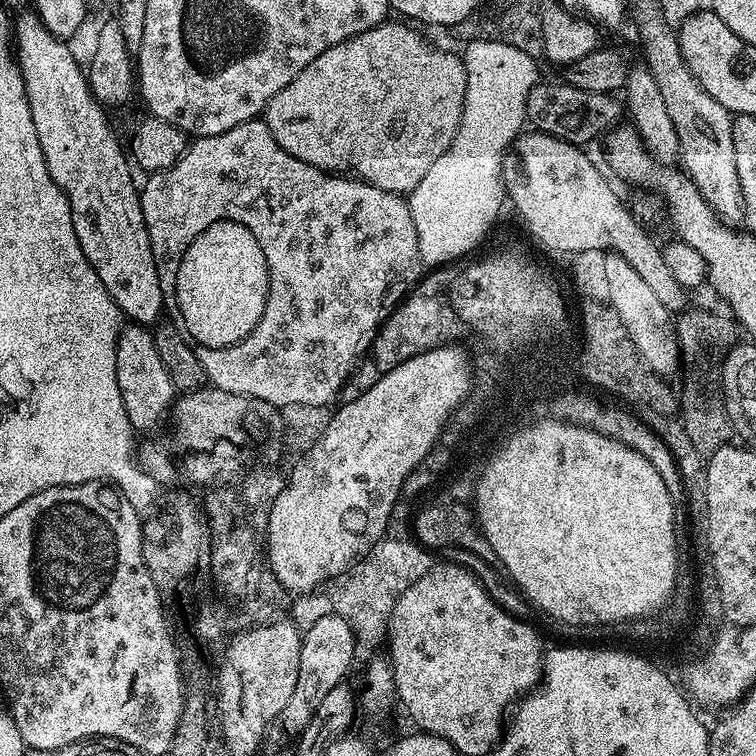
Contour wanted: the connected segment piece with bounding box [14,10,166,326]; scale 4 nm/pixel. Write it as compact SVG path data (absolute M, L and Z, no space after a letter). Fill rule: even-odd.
M28 10L17 20L15 17L14 56L24 79L30 114L34 114L34 130L38 130L38 142L42 142L48 173L70 202L82 254L94 266L94 274L102 278L102 286L121 313L131 323L152 326L161 319L166 294L158 282L140 193L137 185L132 185L133 169L108 125L107 111L88 88L85 69L64 44L61 37L46 30L35 11Z

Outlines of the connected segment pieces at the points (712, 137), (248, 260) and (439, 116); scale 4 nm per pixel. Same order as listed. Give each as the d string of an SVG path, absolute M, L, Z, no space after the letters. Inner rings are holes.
M648 12L640 24L640 36L644 39L643 63L658 84L658 91L681 142L683 171L719 219L729 226L739 225L744 218L744 194L734 156L733 113L727 112L721 104L714 102L714 98L710 98L710 94L706 94L706 90L702 90L682 58L675 27L668 28L662 17Z
M229 220L212 223L187 247L179 263L174 299L182 318L183 331L193 343L203 348L229 348L240 343L261 320L268 288L268 260L250 230Z
M382 23L376 28L358 33L357 36L351 36L349 40L328 45L326 51L318 54L318 58L314 58L314 62L307 64L289 84L282 90L278 90L278 94L274 94L274 98L262 113L262 119L267 124L270 134L274 134L278 146L282 146L282 150L294 154L294 158L329 174L354 174L355 179L378 186L378 190L410 194L418 186L418 182L422 182L422 178L426 178L430 166L434 166L434 162L438 162L438 158L442 158L442 154L446 154L450 142L454 142L454 138L460 135L460 119L467 90L466 70L463 59L457 53L455 56L452 52L454 51L436 47L430 41L425 40L415 27L412 29L407 28L404 24Z

